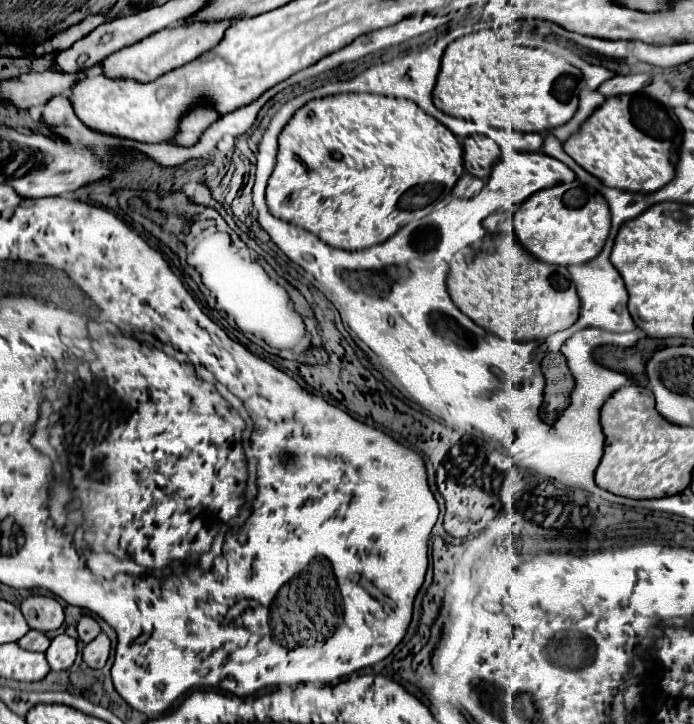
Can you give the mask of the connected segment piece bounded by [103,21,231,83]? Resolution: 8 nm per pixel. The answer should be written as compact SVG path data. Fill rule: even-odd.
M223 21L223 23L187 23L187 25L181 25L181 27L161 29L153 35L149 35L147 39L109 55L103 61L103 73L107 77L131 77L131 79L137 79L137 81L143 81L143 83L153 81L159 75L163 75L163 73L167 73L175 67L181 67L181 65L197 59L201 53L209 51L211 47L215 47L221 41L229 23L231 21Z

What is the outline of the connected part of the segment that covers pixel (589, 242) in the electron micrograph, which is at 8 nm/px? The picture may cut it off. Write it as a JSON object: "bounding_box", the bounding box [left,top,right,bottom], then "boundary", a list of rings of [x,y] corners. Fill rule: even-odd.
{"bounding_box":[515,185,611,265],"boundary":[[[555,185],[533,193],[515,213],[519,243],[539,261],[555,265],[581,265],[603,249],[611,229],[609,205],[603,195],[589,195],[581,185]]]}

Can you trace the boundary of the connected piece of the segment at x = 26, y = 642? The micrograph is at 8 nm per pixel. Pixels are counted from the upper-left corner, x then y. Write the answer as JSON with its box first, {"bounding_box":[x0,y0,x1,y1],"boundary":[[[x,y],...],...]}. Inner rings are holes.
{"bounding_box":[17,629,49,653],"boundary":[[[31,629],[23,639],[19,639],[17,641],[19,643],[19,647],[23,647],[23,649],[27,649],[27,651],[37,651],[37,653],[45,653],[47,651],[47,647],[49,647],[49,637],[45,635],[45,633],[41,633],[41,631],[35,631],[35,629]]]}

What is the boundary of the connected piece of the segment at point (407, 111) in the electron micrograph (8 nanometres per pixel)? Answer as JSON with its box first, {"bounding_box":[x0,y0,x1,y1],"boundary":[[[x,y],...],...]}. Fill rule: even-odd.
{"bounding_box":[267,93,463,251],"boundary":[[[341,93],[309,101],[283,127],[277,165],[267,185],[267,207],[277,219],[303,227],[331,247],[357,251],[383,243],[403,223],[413,221],[415,211],[445,199],[461,173],[463,151],[455,135],[409,99]],[[335,153],[341,157],[335,159]]]}

